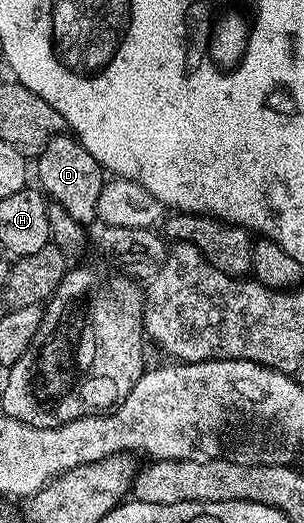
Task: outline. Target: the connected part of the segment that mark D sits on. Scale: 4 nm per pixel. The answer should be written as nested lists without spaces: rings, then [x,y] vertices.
[[[66,132],[57,133],[53,139],[37,155],[39,161],[39,181],[42,192],[54,204],[65,207],[74,221],[88,223],[95,221],[97,214],[97,199],[101,195],[105,184],[105,170],[102,165],[85,151],[85,147],[79,144],[74,136]]]

